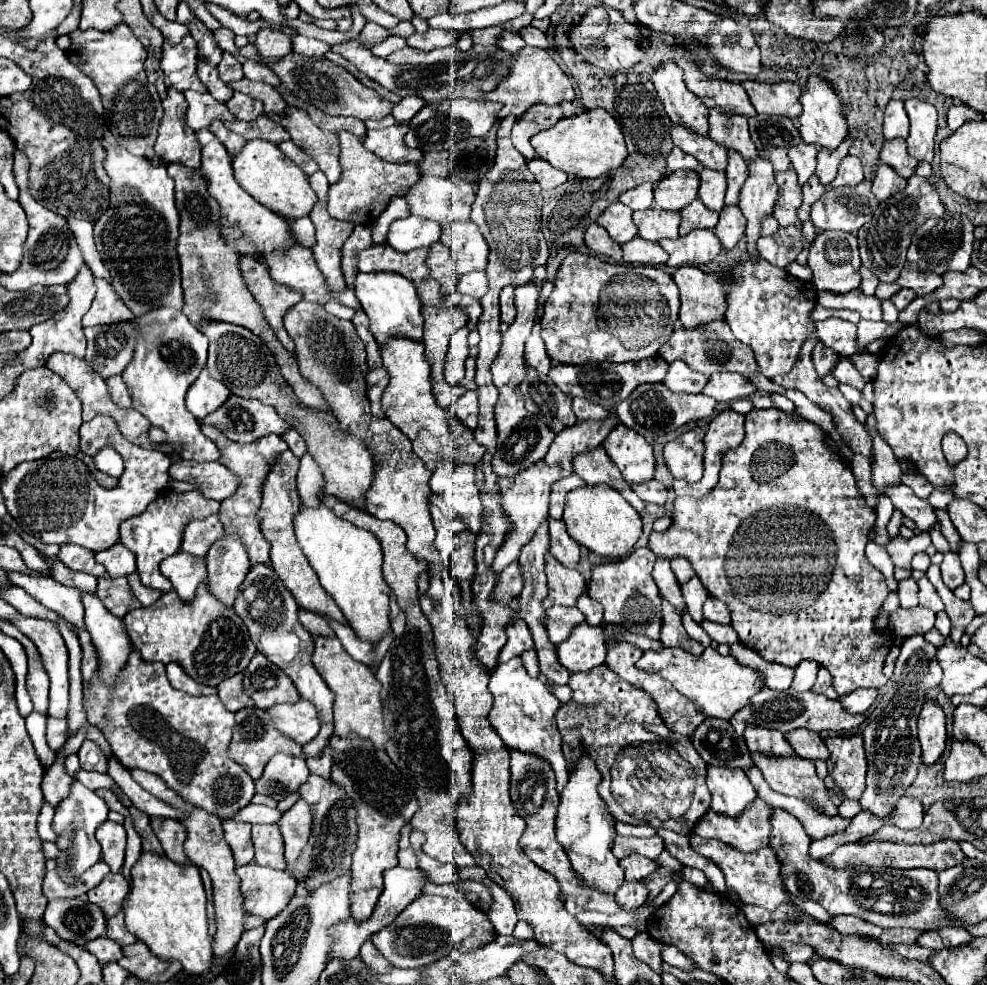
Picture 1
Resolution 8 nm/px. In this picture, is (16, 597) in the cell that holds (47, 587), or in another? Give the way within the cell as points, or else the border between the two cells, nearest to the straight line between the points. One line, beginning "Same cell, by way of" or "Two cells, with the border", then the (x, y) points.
Two cells, with the border (14, 585), (22, 588), (29, 596), (32, 596), (37, 602), (45, 606), (45, 608), (49, 608), (49, 610), (57, 613)

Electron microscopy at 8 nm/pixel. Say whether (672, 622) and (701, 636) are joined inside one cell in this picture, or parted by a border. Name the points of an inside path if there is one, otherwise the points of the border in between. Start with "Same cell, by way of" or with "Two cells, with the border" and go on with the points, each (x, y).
Two cells, with the border (682, 613), (682, 621), (686, 633), (693, 640), (699, 642), (699, 644), (701, 644), (701, 646), (704, 647), (704, 649)

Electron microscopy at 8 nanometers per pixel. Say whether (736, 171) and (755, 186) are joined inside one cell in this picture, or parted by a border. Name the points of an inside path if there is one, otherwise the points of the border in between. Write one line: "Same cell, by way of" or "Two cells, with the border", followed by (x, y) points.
Two cells, with the border (738, 206), (742, 187), (745, 185), (746, 179), (749, 177), (748, 163)

